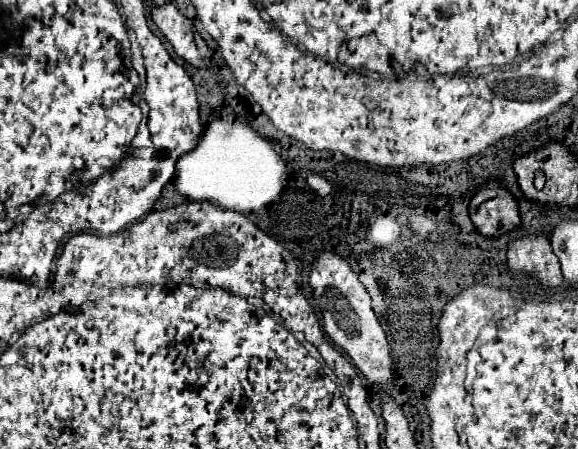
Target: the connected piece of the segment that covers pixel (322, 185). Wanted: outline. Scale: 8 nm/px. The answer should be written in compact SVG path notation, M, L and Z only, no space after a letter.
M308 175L308 177L306 177L306 183L308 183L310 189L314 189L320 197L326 197L326 195L332 191L330 183L328 183L322 175Z

